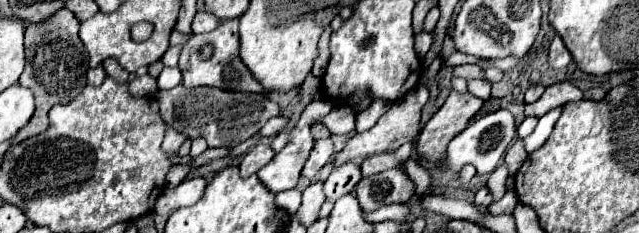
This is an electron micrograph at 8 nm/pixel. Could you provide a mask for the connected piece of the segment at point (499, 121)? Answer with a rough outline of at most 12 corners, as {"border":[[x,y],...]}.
{"border":[[506,109],[470,123],[448,145],[446,165],[492,173],[516,135]]}

